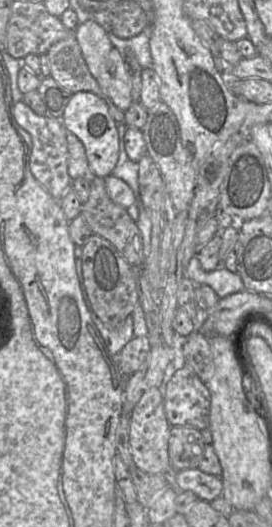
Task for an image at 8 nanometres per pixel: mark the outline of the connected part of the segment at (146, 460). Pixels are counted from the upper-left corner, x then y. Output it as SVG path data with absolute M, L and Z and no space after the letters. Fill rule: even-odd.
M163 385L147 390L133 408L129 423L132 459L139 470L150 474L164 474L170 470L168 440L171 428L164 408Z

